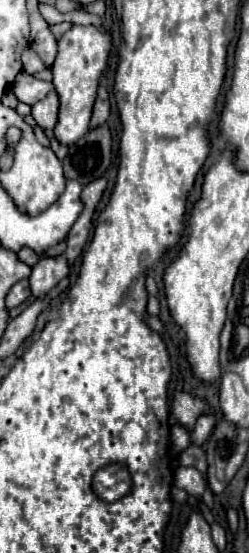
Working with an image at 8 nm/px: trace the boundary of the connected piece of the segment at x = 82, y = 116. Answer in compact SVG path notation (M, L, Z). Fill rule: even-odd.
M73 26L59 40L59 54L51 66L53 86L59 94L59 116L57 126L53 128L55 140L63 146L75 144L89 130L91 110L97 96L99 74L107 64L107 54L111 48L111 38L107 32L97 30L95 26Z

